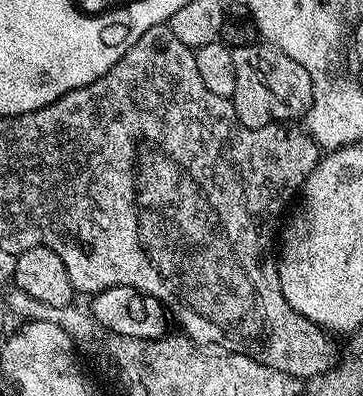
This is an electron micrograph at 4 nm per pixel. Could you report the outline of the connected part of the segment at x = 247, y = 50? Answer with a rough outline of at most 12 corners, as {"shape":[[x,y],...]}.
{"shape":[[262,41],[233,50],[246,127],[306,116],[311,75]]}

